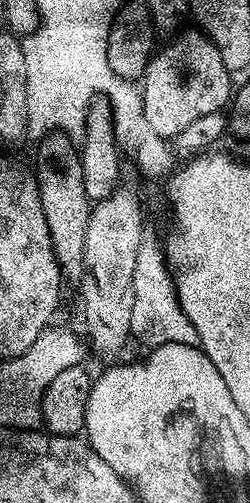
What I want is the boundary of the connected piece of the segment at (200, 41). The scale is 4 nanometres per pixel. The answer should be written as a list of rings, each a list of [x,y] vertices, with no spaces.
[[[201,30],[181,32],[177,33],[179,36],[175,40],[168,41],[163,48],[161,45],[155,51],[140,80],[144,118],[148,120],[152,129],[156,130],[158,136],[165,138],[176,138],[184,126],[196,122],[196,118],[204,118],[204,114],[212,114],[223,106],[229,105],[232,99],[232,87],[230,88],[232,73],[224,66],[224,58],[220,58],[220,50],[216,50],[209,36]]]

